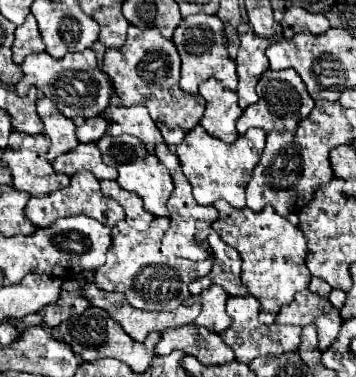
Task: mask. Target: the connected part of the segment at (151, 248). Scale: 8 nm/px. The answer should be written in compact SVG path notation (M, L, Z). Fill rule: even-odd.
M157 217L151 223L151 227L141 233L137 233L137 229L128 231L130 229L133 227L127 225L125 219L111 229L113 243L107 251L105 265L95 271L95 285L103 291L125 293L127 301L137 309L145 309L145 311L173 311L173 309L177 309L189 297L189 289L187 289L189 283L193 279L207 275L209 269L213 267L213 263L215 263L213 249L209 247L209 257L199 263L189 261L189 259L181 259L175 255L163 257L161 255L161 239L165 235L165 229L169 229L167 217Z

